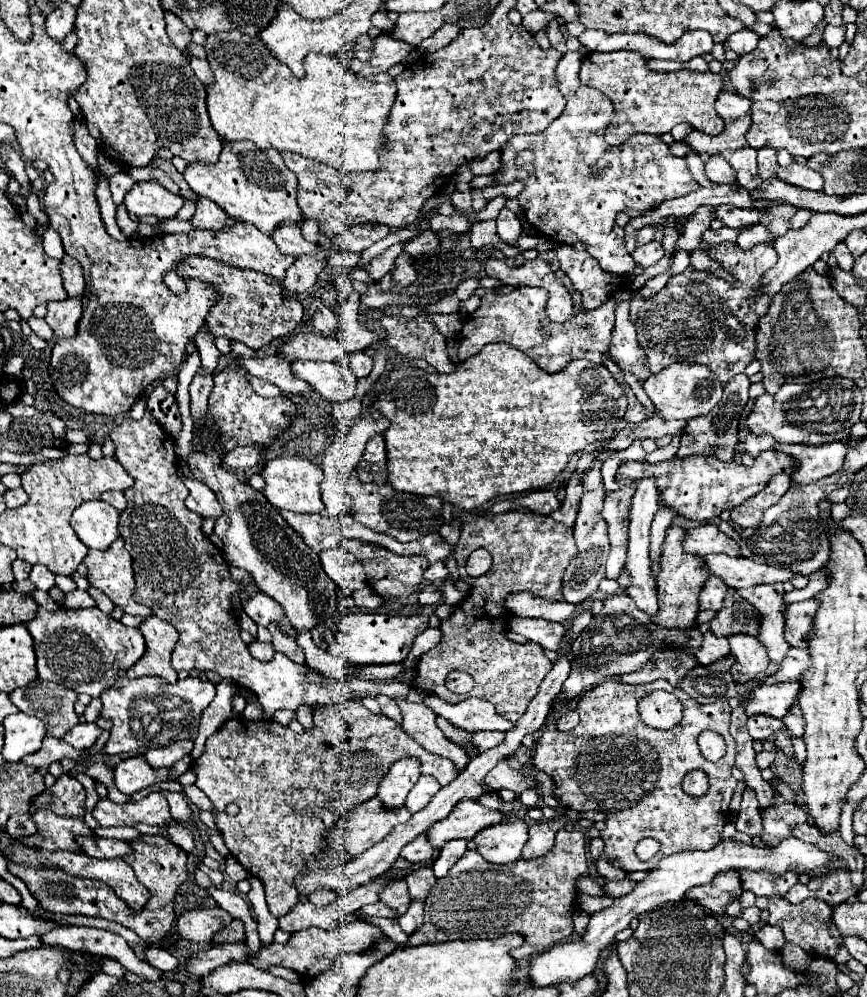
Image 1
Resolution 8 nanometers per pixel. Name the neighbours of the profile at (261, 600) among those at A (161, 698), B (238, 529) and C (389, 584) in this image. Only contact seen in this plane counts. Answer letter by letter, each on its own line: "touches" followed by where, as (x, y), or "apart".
A: apart
B: touches (281, 609)
C: apart

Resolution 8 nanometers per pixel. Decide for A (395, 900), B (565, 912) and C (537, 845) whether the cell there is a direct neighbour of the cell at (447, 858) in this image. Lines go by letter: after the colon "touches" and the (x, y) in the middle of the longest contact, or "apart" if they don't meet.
A: apart
B: touches (454, 865)
C: apart

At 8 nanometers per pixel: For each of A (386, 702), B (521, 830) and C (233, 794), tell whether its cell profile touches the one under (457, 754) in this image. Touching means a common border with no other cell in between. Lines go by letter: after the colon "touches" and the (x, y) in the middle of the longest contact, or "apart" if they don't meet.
A: touches (399, 710)
B: apart
C: touches (429, 751)

